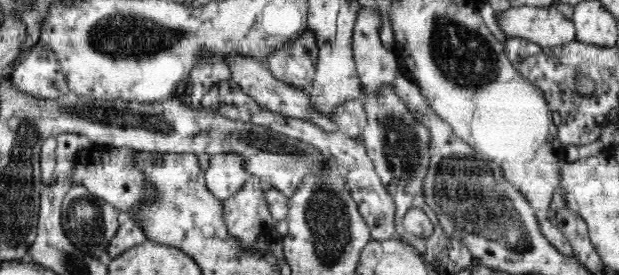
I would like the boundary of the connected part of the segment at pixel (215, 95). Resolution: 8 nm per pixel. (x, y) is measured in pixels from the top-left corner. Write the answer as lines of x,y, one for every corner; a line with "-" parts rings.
232,79
219,82
207,91
200,100
200,106
219,113
227,118
251,123
252,125
271,126
281,124
279,113
269,111
246,95

